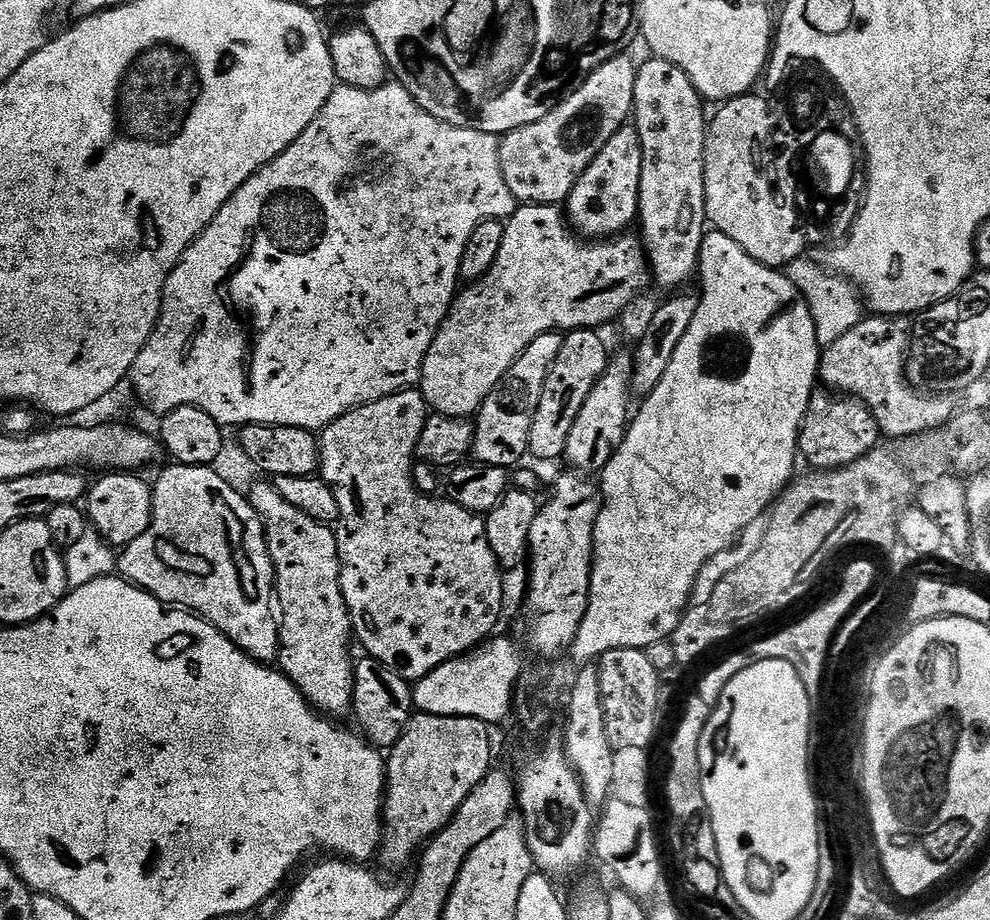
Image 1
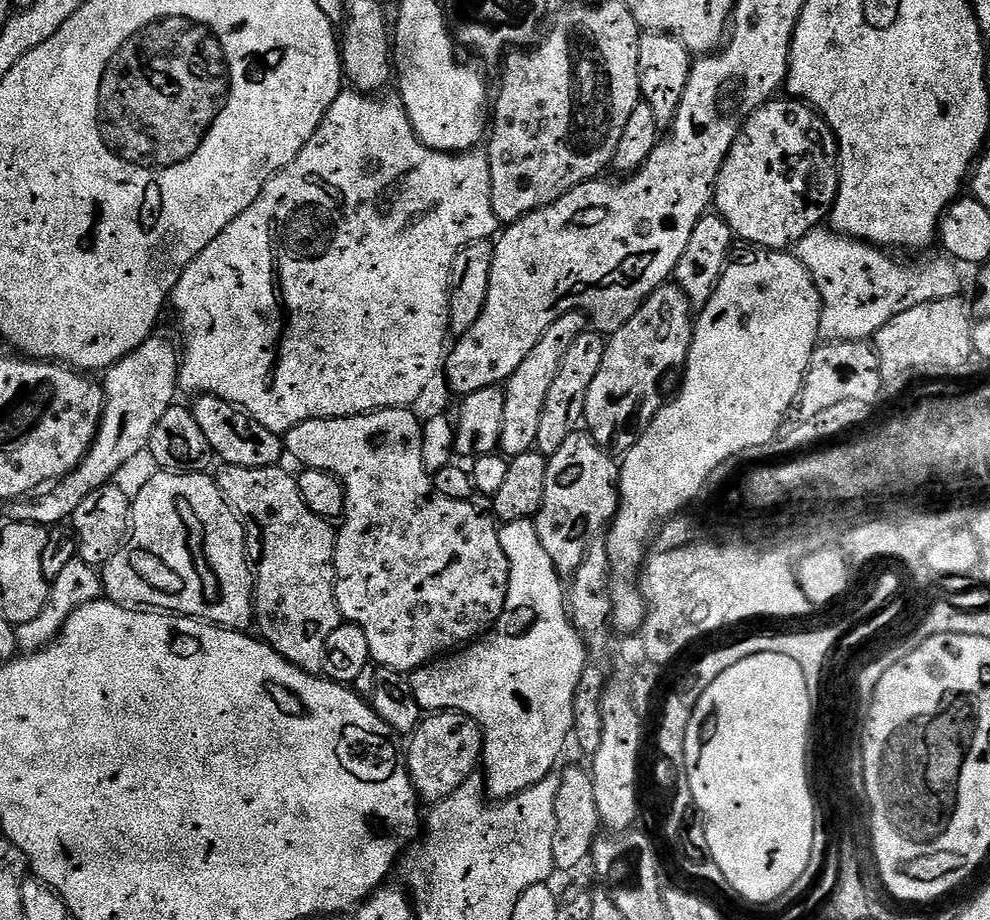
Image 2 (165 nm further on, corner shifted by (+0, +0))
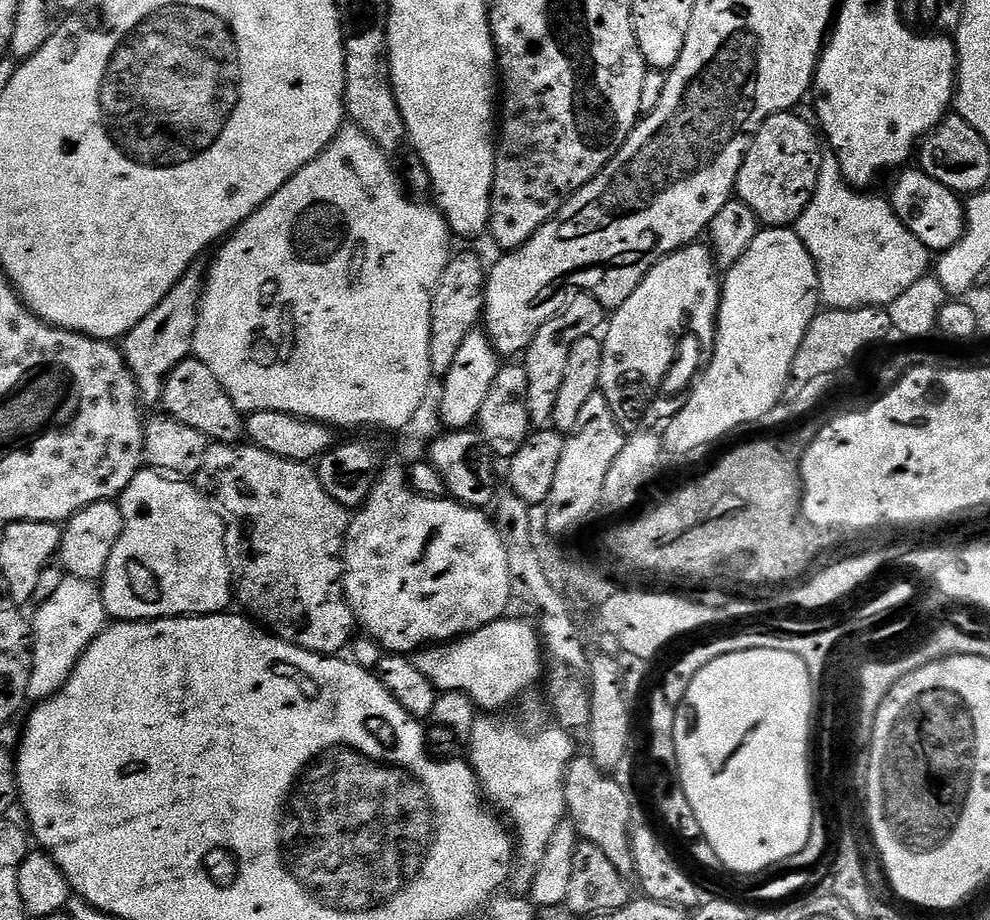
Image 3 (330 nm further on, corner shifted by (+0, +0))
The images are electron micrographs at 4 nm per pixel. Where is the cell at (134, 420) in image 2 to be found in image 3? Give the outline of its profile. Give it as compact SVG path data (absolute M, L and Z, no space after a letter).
M203 259L195 260L186 270L182 279L173 286L170 294L134 326L122 340L124 361L132 373L138 389L138 399L141 405L159 405L164 394L164 384L168 375L182 361L192 356L194 330L200 313L200 296L204 293L206 279L206 264Z

